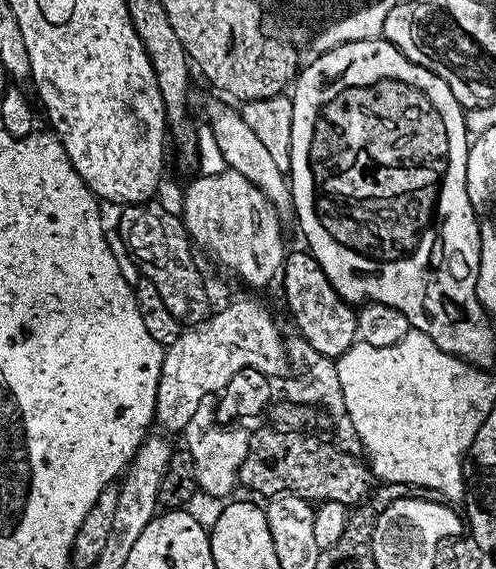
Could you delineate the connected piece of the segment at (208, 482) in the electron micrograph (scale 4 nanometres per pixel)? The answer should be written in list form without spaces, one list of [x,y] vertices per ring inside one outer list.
[[[206,401],[195,409],[195,417],[185,426],[184,446],[195,461],[197,486],[209,495],[229,495],[239,483],[243,457],[247,457],[250,432],[244,431],[241,425],[222,425],[217,421],[216,402]]]

